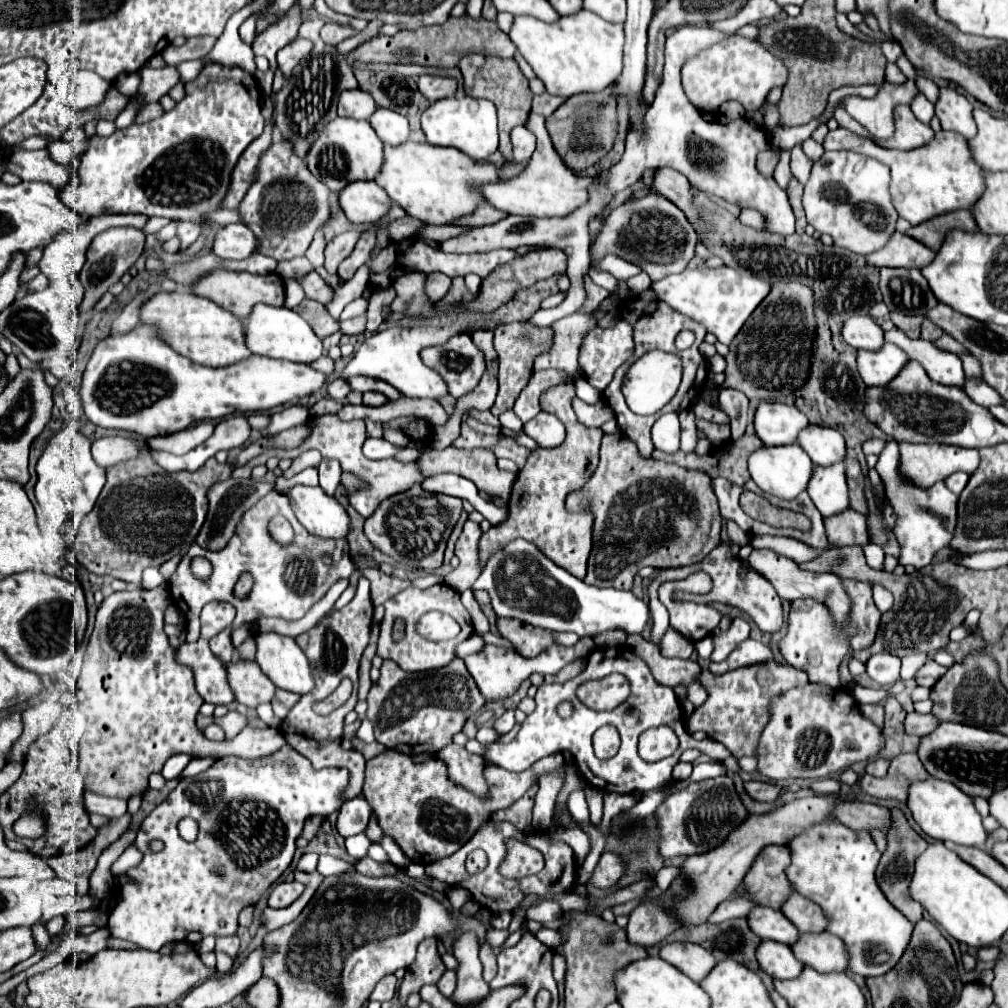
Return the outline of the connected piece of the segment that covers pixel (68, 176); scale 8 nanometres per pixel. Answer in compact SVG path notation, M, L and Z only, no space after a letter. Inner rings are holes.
M47 148L41 150L15 150L5 162L7 172L21 176L21 180L37 180L51 184L57 192L73 180L73 168L59 164L51 158Z

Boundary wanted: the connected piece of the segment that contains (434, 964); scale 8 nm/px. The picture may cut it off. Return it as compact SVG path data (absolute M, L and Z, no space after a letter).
M425 938L417 948L417 960L407 968L399 986L399 1004L405 1006L409 994L419 992L425 984L437 984L445 972L445 964L437 952L437 938Z

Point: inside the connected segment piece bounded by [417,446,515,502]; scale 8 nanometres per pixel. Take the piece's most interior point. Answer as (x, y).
(480, 466)

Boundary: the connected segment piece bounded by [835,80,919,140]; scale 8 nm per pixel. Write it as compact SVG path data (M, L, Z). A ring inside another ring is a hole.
M907 80L901 86L893 86L885 82L877 96L861 98L861 96L845 96L835 104L837 108L845 108L849 116L853 116L863 128L871 132L873 138L885 140L895 132L893 112L899 104L911 104L919 94L919 88L913 80Z

